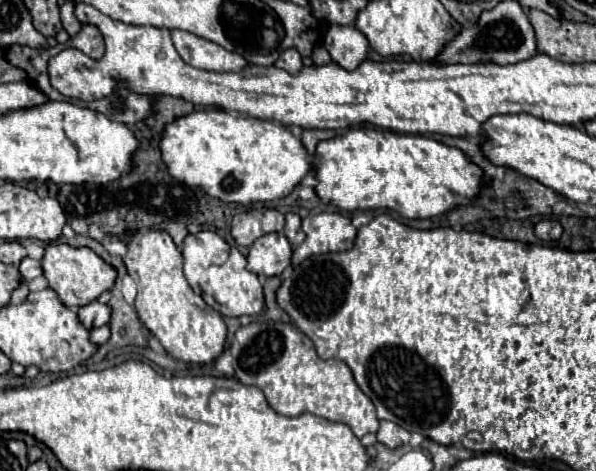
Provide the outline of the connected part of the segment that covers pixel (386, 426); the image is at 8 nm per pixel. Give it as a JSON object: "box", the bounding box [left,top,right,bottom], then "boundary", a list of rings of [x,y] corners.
{"box":[378,421,410,449],"boundary":[[[380,421],[380,429],[378,429],[378,441],[382,445],[386,445],[388,449],[396,449],[400,445],[406,445],[410,441],[410,433],[402,427],[398,427],[392,421]]]}

